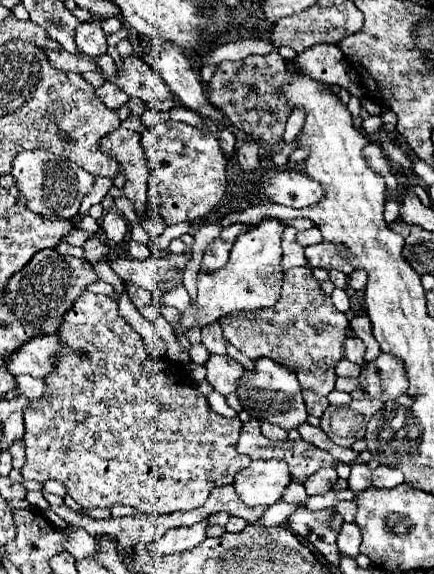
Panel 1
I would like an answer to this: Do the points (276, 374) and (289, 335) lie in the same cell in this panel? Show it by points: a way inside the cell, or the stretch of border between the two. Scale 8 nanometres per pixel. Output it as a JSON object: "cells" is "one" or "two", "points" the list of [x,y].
{"cells":"two","points":[[255,361],[259,360],[259,358],[271,358],[271,360],[275,360],[275,362],[292,370],[297,375],[307,412],[310,415]]}

